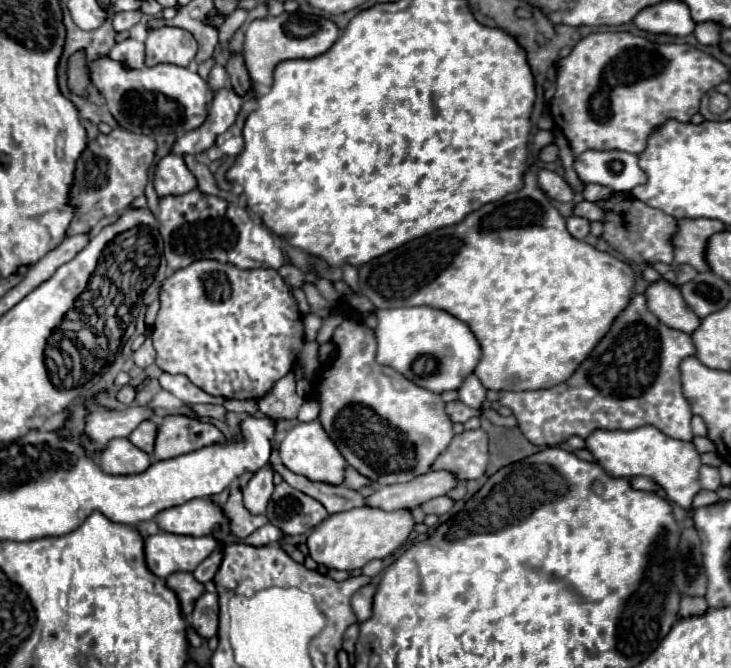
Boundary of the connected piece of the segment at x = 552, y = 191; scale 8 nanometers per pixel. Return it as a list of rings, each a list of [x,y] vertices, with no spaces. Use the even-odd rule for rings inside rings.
[[[541,170],[537,174],[537,182],[539,182],[539,188],[553,200],[559,200],[559,202],[571,202],[573,200],[573,190],[571,186],[565,182],[563,176],[559,176],[557,172],[551,172],[551,170]]]

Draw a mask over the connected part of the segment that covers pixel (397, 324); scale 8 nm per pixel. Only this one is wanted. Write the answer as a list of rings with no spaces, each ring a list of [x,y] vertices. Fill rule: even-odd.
[[[431,306],[389,308],[379,310],[377,320],[377,362],[395,368],[405,378],[431,392],[441,394],[445,390],[457,390],[465,376],[473,372],[473,366],[477,366],[477,358],[481,358],[481,346],[477,346],[477,338],[469,326],[445,310]]]

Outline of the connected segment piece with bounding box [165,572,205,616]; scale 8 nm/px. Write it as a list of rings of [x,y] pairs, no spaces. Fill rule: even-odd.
[[[173,572],[165,578],[165,584],[169,590],[175,592],[183,616],[189,616],[193,612],[195,600],[205,592],[203,584],[199,584],[191,572]]]

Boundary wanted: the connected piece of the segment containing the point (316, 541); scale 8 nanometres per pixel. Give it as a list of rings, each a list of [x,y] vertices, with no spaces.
[[[353,508],[347,512],[327,516],[307,538],[309,556],[327,568],[335,570],[357,570],[363,568],[369,560],[385,558],[393,554],[411,534],[413,530],[413,516],[407,510],[369,510],[369,508]]]

